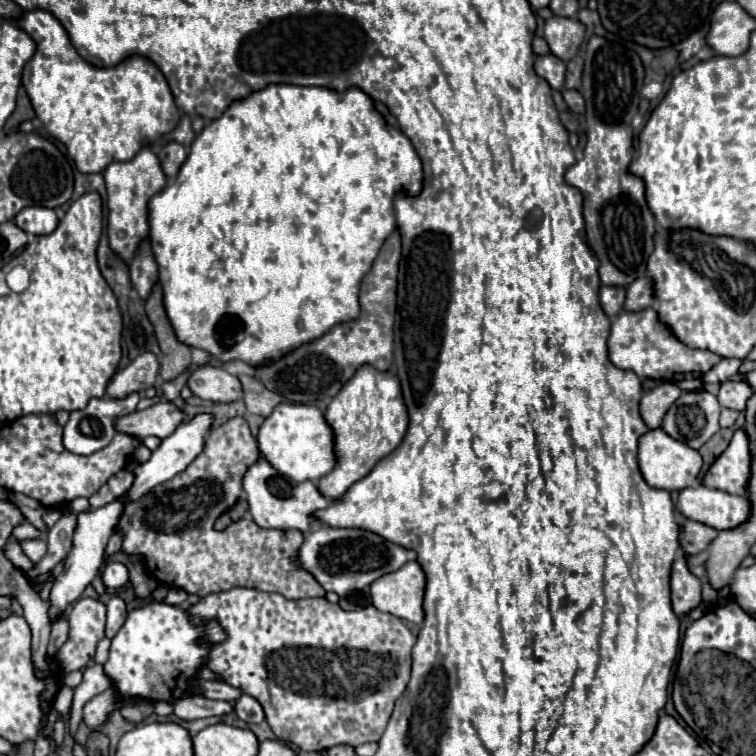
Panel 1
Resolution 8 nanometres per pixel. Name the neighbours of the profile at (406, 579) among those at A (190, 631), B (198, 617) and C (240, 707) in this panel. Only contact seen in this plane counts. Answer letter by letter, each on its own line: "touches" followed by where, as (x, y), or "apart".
A: apart
B: touches (390, 613)
C: apart

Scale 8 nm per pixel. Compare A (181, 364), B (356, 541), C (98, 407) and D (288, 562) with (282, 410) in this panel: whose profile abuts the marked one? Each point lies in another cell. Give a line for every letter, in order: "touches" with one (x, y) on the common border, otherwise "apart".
A: apart
B: apart
C: apart
D: touches (257, 446)

